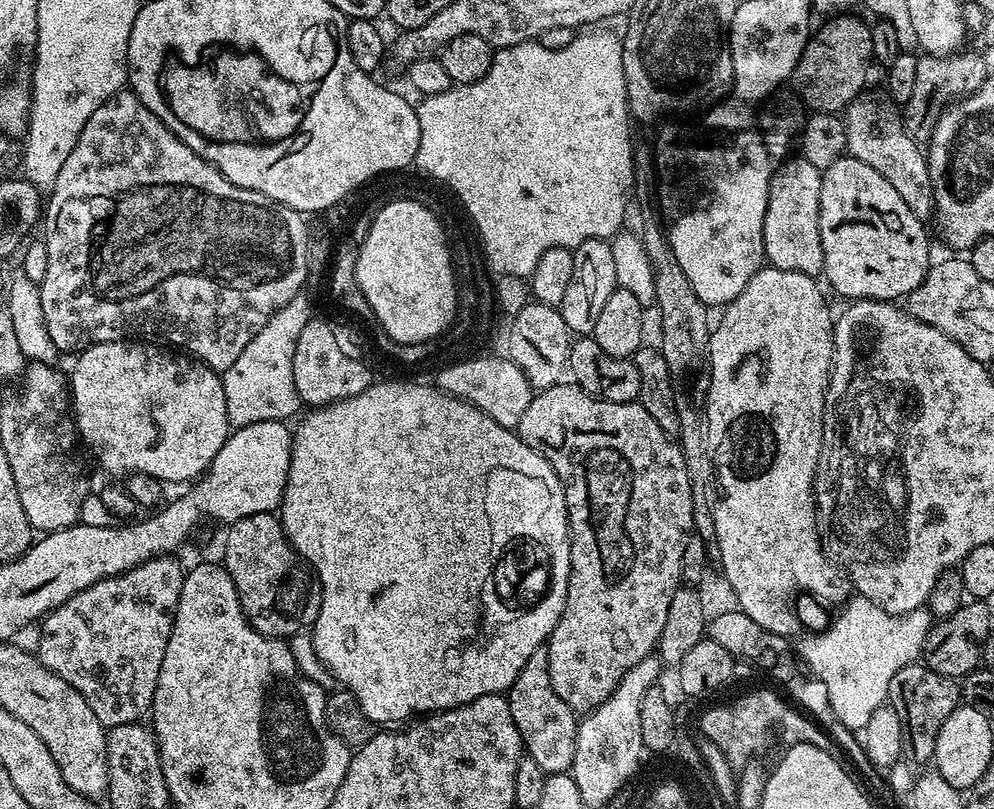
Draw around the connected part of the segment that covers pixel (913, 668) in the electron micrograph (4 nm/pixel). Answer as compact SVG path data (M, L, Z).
M909 662L890 678L888 683L887 703L898 714L901 723L901 742L903 755L916 764L924 764L936 754L938 730L942 730L942 722L950 718L950 714L961 703L961 685L953 677L943 676L930 670L923 662Z

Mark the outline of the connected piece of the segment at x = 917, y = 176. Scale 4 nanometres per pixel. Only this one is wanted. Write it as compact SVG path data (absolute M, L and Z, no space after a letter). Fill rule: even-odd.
M868 95L857 96L843 113L847 155L858 158L858 162L866 162L866 166L874 166L874 170L878 170L878 174L898 190L902 202L910 206L918 219L931 221L936 203L925 149L904 129L903 115L891 99L879 100Z

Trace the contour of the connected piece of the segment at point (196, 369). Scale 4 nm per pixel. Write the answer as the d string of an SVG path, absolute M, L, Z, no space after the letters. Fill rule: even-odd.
M125 338L95 344L75 357L76 369L72 376L70 372L70 407L79 439L100 455L100 464L108 472L141 472L163 482L195 481L208 471L214 454L222 450L230 434L221 373L187 355L171 356L160 348L151 348L151 343L132 342Z

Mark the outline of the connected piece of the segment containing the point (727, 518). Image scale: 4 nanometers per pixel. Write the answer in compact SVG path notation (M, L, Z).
M761 266L754 278L746 282L746 290L738 294L732 303L723 309L724 317L720 325L711 329L708 346L708 367L712 370L712 381L709 384L708 401L706 405L707 445L714 473L715 486L719 495L713 506L714 530L717 531L718 561L724 567L724 576L736 595L739 611L745 612L758 626L770 630L781 638L796 636L802 632L802 627L796 616L796 599L803 593L815 596L828 606L843 605L850 596L850 584L831 564L820 545L820 529L816 523L816 501L814 485L816 482L816 467L820 461L822 450L822 434L824 433L824 394L828 391L828 375L832 373L832 329L834 327L833 313L828 313L828 304L820 293L817 281L811 276L794 270L778 270L771 266Z

